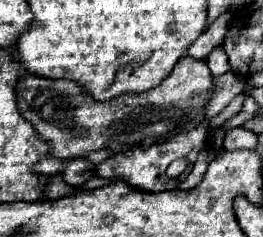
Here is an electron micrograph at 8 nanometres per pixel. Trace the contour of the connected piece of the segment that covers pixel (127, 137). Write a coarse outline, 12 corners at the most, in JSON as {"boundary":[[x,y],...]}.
{"boundary":[[180,58],[160,86],[96,102],[24,74],[22,116],[56,158],[188,132],[214,76]]}

